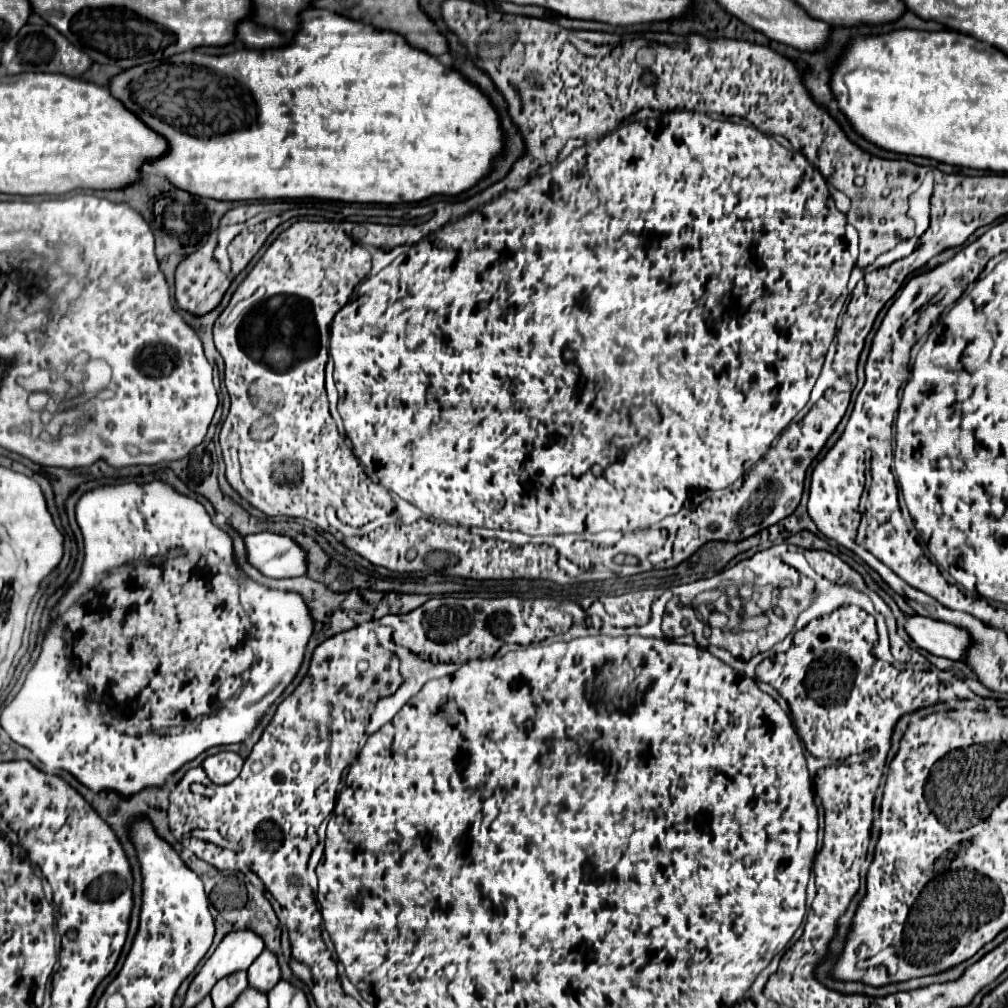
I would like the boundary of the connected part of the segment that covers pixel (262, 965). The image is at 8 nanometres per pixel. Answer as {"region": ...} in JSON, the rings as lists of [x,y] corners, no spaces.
{"region":[[[264,950],[248,970],[248,984],[264,994],[268,994],[280,982],[278,960],[272,952]]]}

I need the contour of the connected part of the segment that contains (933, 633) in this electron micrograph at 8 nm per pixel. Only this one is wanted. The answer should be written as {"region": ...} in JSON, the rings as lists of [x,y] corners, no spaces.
{"region":[[[906,616],[904,628],[908,636],[916,642],[916,646],[934,656],[962,660],[964,652],[970,646],[970,636],[964,630],[926,616]]]}

